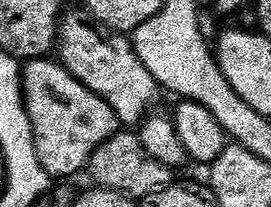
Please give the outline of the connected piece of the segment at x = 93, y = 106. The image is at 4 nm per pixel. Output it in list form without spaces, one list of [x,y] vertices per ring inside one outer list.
[[[31,59],[22,66],[23,75],[23,99],[27,106],[27,114],[31,120],[31,129],[35,132],[35,150],[41,167],[47,172],[48,177],[71,177],[88,168],[91,164],[91,157],[101,148],[105,142],[120,132],[121,122],[119,116],[89,87],[77,80],[58,60],[52,59]]]

